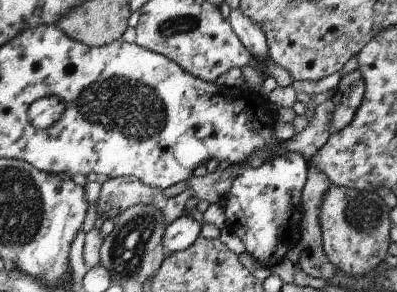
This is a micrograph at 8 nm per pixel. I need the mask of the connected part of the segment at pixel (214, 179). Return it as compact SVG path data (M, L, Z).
M235 166L208 171L204 176L191 177L188 187L193 191L193 196L201 201L208 201L210 204L223 203L237 173Z

